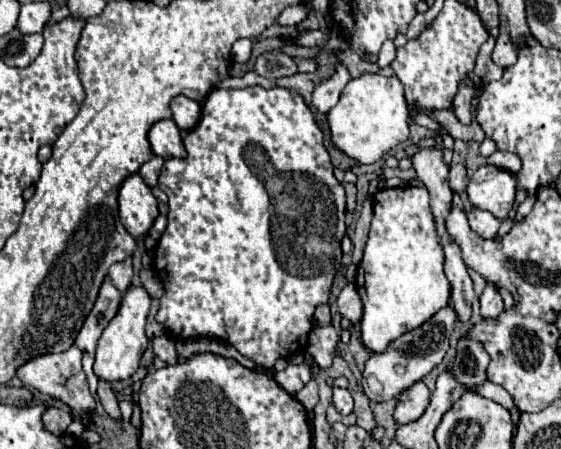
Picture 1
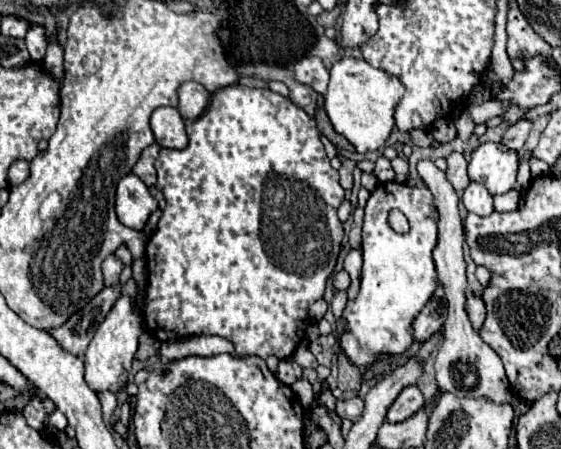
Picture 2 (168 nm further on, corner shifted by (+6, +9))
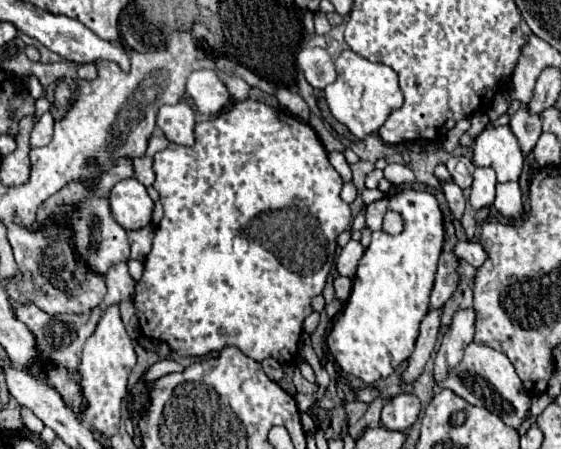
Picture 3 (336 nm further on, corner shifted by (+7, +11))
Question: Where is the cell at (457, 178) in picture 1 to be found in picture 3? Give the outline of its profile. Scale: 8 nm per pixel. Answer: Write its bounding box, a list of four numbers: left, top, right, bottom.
[448,156,474,190]

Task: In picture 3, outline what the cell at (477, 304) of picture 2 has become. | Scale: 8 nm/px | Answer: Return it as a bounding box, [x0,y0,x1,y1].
[434,310,474,384]

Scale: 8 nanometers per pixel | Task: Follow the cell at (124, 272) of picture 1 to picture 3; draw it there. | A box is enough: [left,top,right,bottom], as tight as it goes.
[102,262,134,308]

